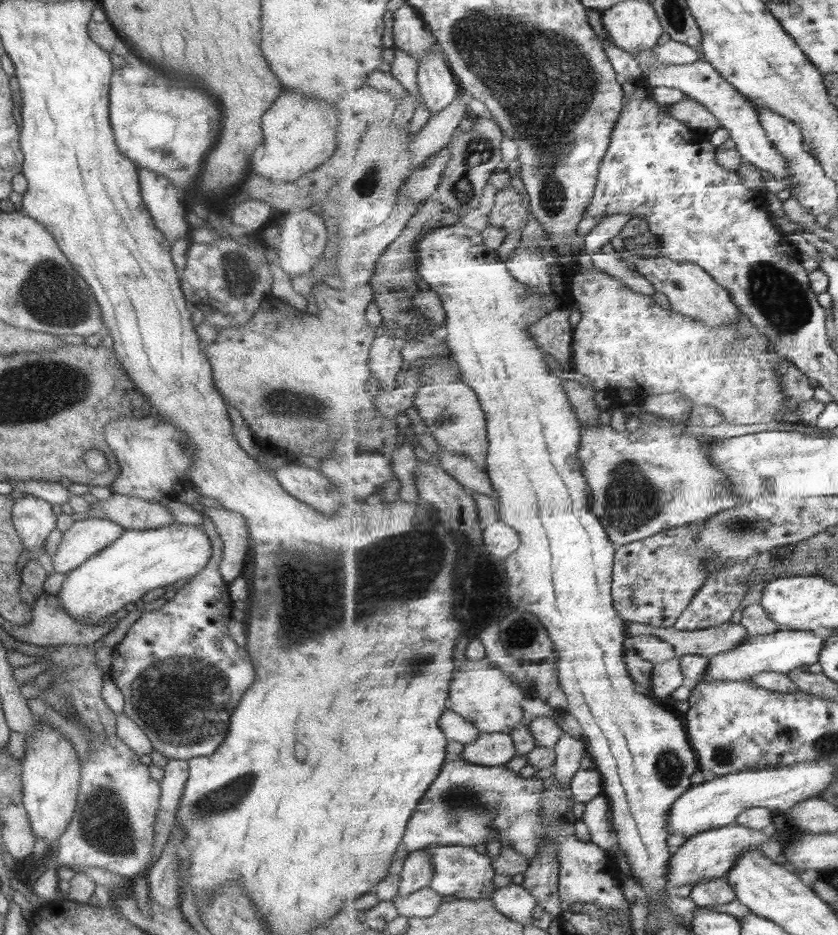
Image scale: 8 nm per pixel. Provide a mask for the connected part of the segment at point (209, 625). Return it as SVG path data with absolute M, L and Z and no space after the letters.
M207 515L204 516L203 523L200 527L209 537L210 543L212 544L212 551L207 564L203 567L203 570L200 570L196 575L193 575L182 584L182 587L176 590L173 598L166 600L157 610L151 610L149 612L144 611L139 618L130 625L122 640L112 649L112 661L109 667L111 681L123 695L123 714L130 720L133 720L133 722L143 730L155 752L163 755L163 757L167 759L173 758L173 760L187 761L200 756L210 756L213 754L213 750L215 750L219 744L223 743L223 738L225 738L229 728L229 718L233 710L237 707L243 693L253 684L253 678L255 678L256 675L248 652L245 648L239 647L235 641L229 637L229 632L227 631L227 622L230 620L233 601L230 599L227 584L221 578L218 569L222 557L221 539L215 530L213 521Z

